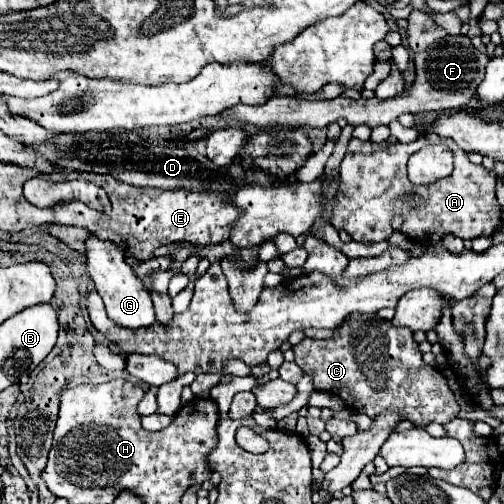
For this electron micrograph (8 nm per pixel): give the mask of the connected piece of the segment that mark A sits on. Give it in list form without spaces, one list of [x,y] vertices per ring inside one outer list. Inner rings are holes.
[[[434,132],[420,134],[410,144],[394,144],[390,148],[378,148],[370,140],[362,142],[352,138],[340,164],[340,182],[342,186],[336,194],[332,226],[346,230],[352,240],[366,246],[388,240],[394,232],[392,220],[396,216],[404,218],[400,232],[424,246],[438,244],[446,234],[470,240],[478,236],[492,236],[502,224],[500,204],[494,194],[496,172],[472,164],[468,154],[460,150],[452,138],[440,138]],[[426,144],[446,144],[454,150],[454,174],[434,184],[414,186],[406,178],[406,162],[412,152]]]

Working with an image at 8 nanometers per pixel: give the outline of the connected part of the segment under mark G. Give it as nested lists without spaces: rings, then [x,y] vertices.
[[[90,236],[86,240],[86,250],[88,250],[86,252],[88,272],[94,280],[94,286],[96,286],[98,294],[102,296],[102,300],[106,304],[106,312],[108,312],[110,320],[114,320],[118,326],[124,326],[124,328],[130,328],[130,330],[152,326],[156,322],[156,316],[154,316],[154,306],[152,306],[150,292],[134,276],[132,266],[128,266],[126,260],[124,260],[124,254],[112,242],[100,240],[96,236]]]

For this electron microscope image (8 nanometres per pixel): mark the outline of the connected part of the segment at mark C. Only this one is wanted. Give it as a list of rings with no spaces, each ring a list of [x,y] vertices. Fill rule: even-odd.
[[[346,320],[344,326],[336,330],[336,336],[332,340],[302,340],[294,348],[296,364],[308,372],[314,372],[314,388],[332,392],[340,396],[346,406],[354,412],[366,414],[372,420],[380,416],[384,410],[396,410],[400,414],[400,420],[412,422],[416,428],[426,428],[430,422],[446,424],[452,418],[458,416],[460,406],[456,404],[456,398],[452,390],[446,384],[446,378],[440,370],[424,364],[422,352],[418,350],[418,344],[414,340],[412,330],[392,326],[390,320]]]

